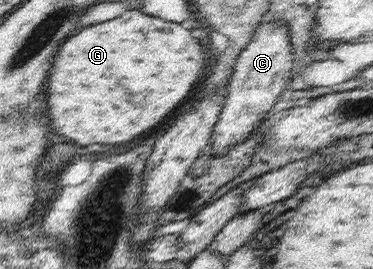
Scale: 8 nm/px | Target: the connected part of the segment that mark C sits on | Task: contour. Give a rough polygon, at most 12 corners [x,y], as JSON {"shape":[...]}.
{"shape":[[264,20],[238,55],[208,154],[259,130],[292,82],[289,24]]}

